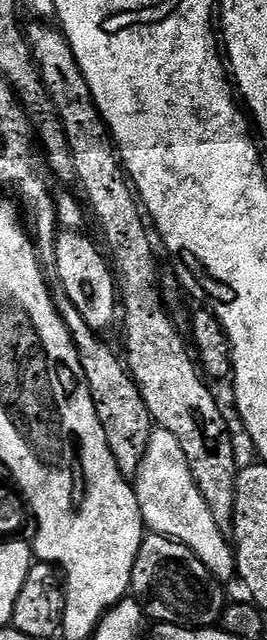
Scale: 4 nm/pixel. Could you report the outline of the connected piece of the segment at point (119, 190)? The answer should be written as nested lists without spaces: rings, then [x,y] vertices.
[[[32,23],[36,24],[27,25],[26,28],[32,57],[68,139],[68,149],[72,151],[78,184],[84,187],[83,199],[91,215],[96,215],[100,232],[108,243],[110,264],[122,297],[124,340],[128,343],[126,367],[131,372],[132,379],[140,385],[140,393],[153,421],[159,427],[170,430],[174,438],[178,438],[178,446],[182,446],[182,454],[186,454],[190,474],[194,474],[194,482],[214,522],[218,522],[218,530],[231,533],[236,513],[238,463],[236,464],[236,448],[232,445],[228,420],[224,417],[219,402],[207,388],[209,385],[202,379],[189,345],[188,348],[184,345],[175,322],[164,309],[164,300],[156,289],[156,256],[152,253],[153,237],[150,235],[149,225],[142,215],[133,185],[118,159],[108,126],[100,117],[90,94],[90,86],[74,58],[72,47],[63,32],[51,32],[40,25],[43,23]]]

